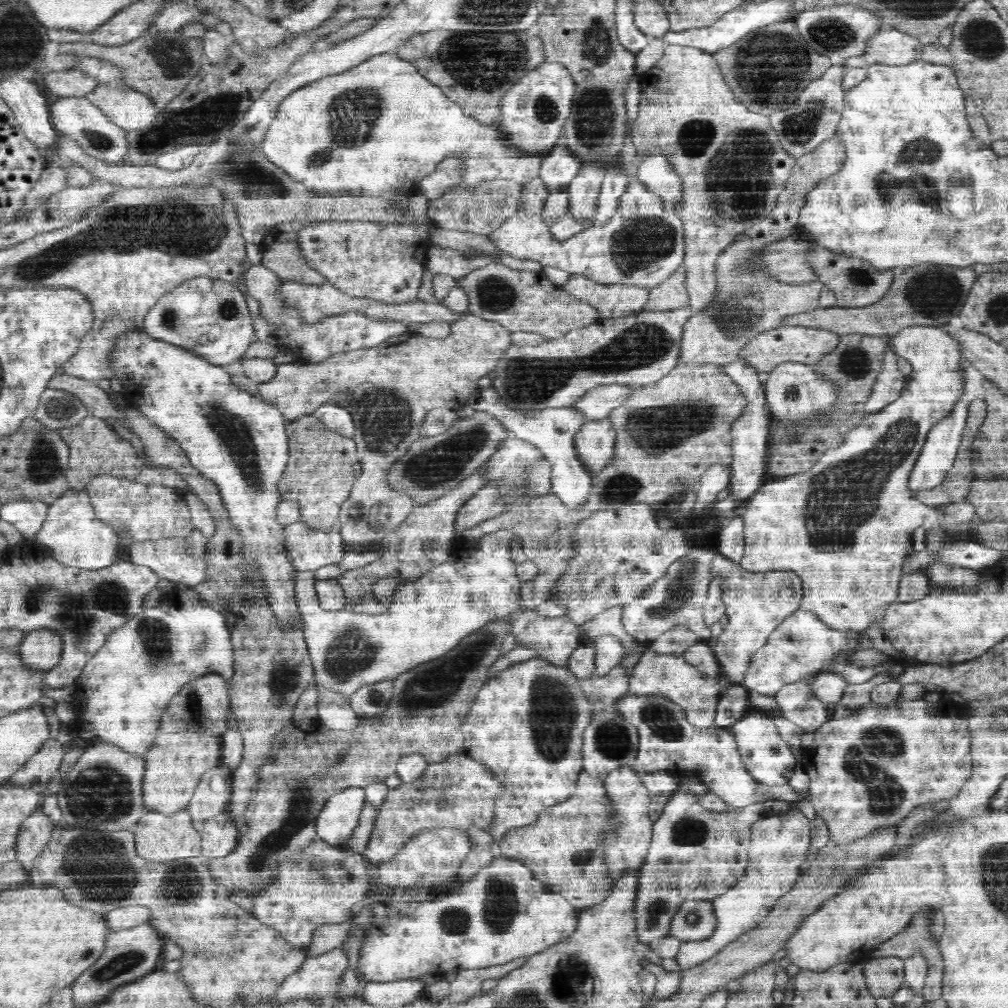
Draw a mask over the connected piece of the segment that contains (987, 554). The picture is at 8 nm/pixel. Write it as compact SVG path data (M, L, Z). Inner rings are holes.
M976 539L957 542L954 546L939 552L940 561L959 564L964 568L980 569L995 566L1004 552L984 547Z

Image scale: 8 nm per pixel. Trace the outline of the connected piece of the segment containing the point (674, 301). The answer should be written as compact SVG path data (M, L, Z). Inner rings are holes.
M682 264L664 282L660 282L649 289L650 300L645 304L645 308L672 310L686 306L686 302L689 302L689 294L685 287L685 274L685 267Z

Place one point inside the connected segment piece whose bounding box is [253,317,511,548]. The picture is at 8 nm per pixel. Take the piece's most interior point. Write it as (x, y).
(388, 389)

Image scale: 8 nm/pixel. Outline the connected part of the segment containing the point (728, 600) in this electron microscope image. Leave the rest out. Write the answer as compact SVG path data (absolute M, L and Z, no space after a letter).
M716 552L710 560L710 583L718 579L720 581L720 601L724 603L725 615L728 619L728 624L725 626L723 633L716 640L714 646L714 654L722 667L722 673L731 684L740 685L743 683L746 672L750 669L752 657L756 651L763 647L769 636L780 626L780 623L794 614L800 608L802 600L803 588L798 575L792 571L768 571L768 572L752 572L742 568L739 562L730 560L722 553Z

